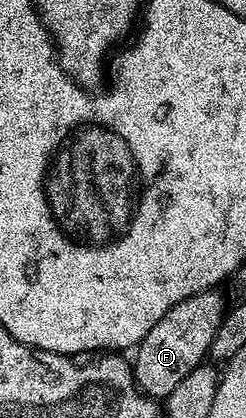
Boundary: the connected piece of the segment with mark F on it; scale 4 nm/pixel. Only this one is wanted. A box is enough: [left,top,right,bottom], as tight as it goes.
[133,288,225,399]

